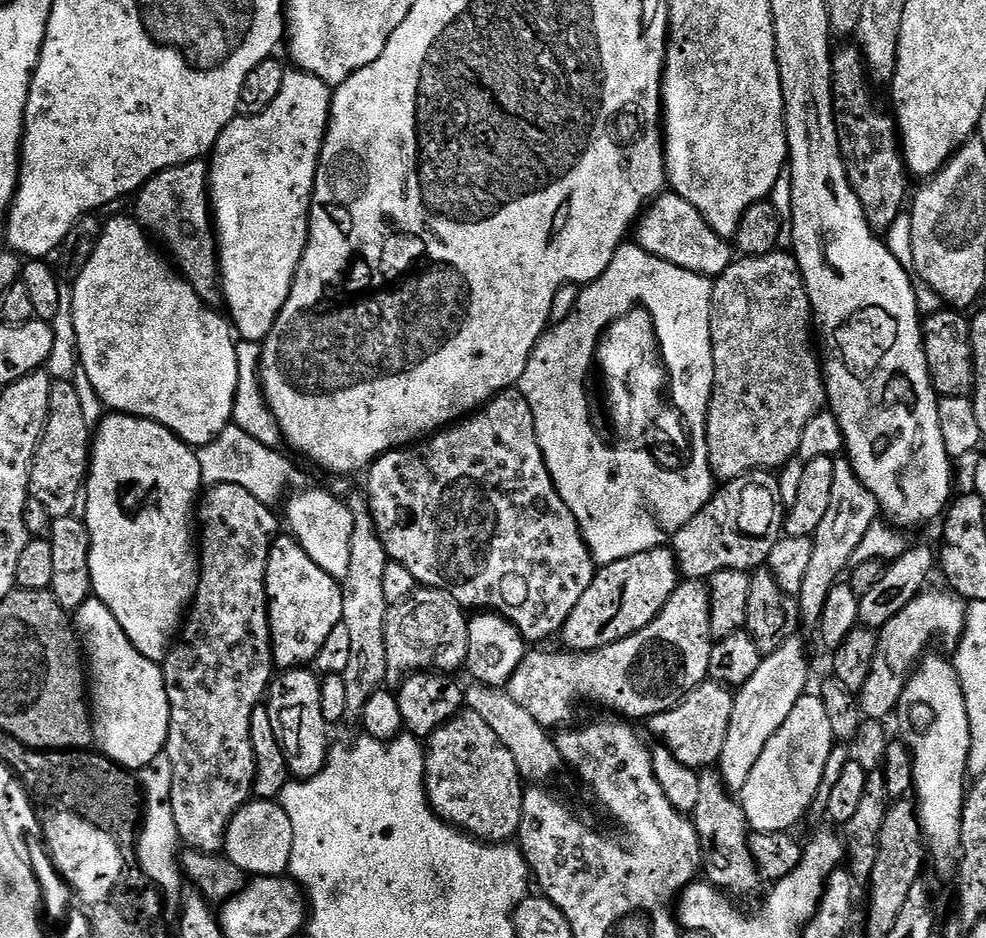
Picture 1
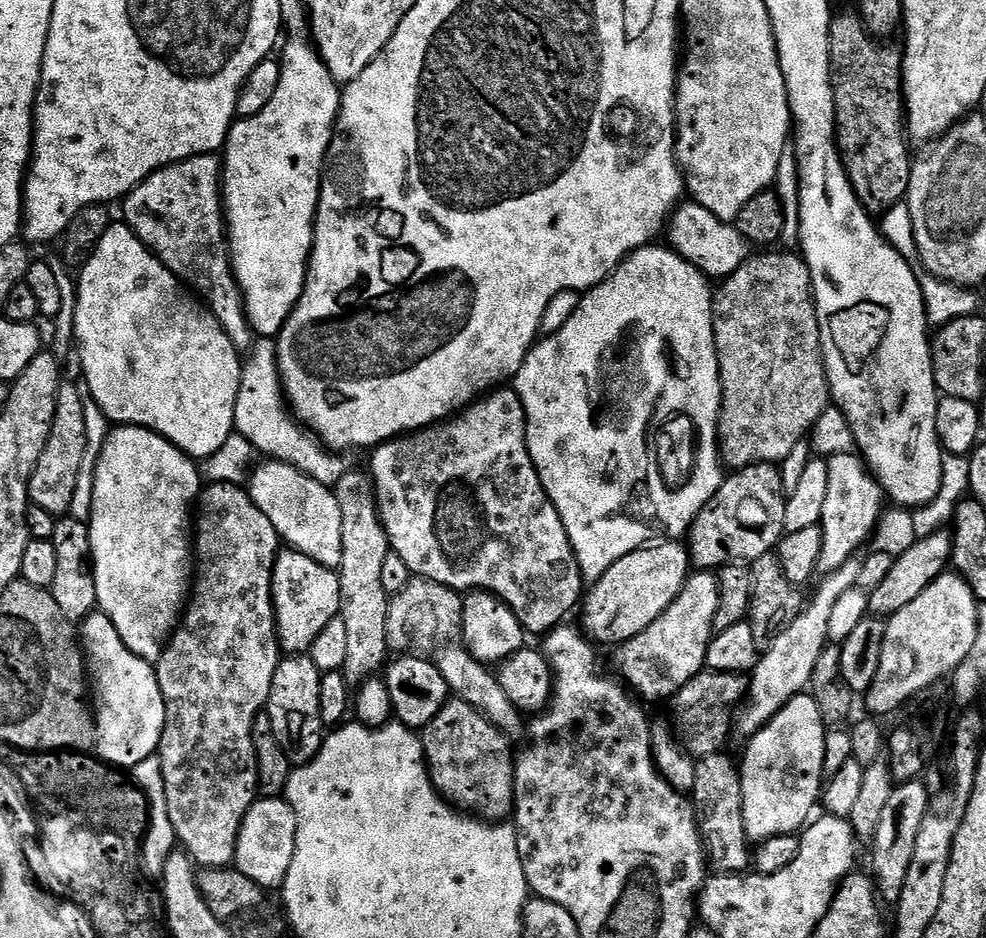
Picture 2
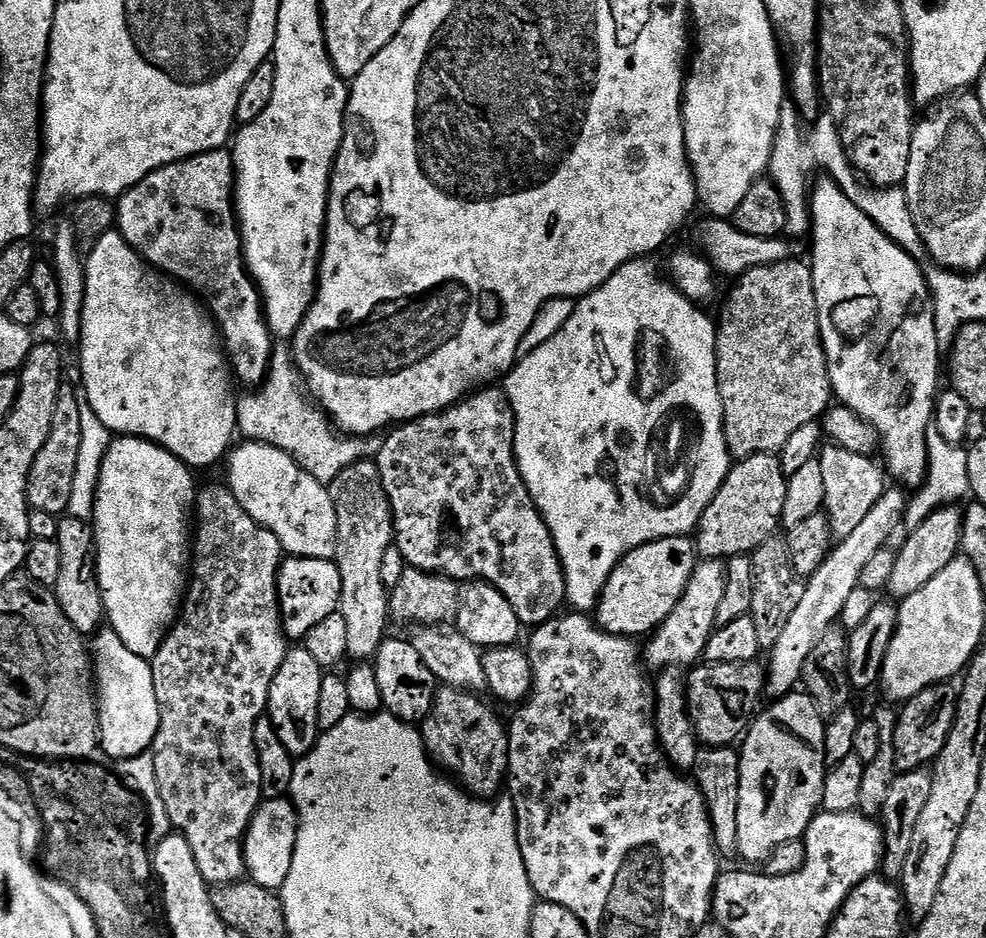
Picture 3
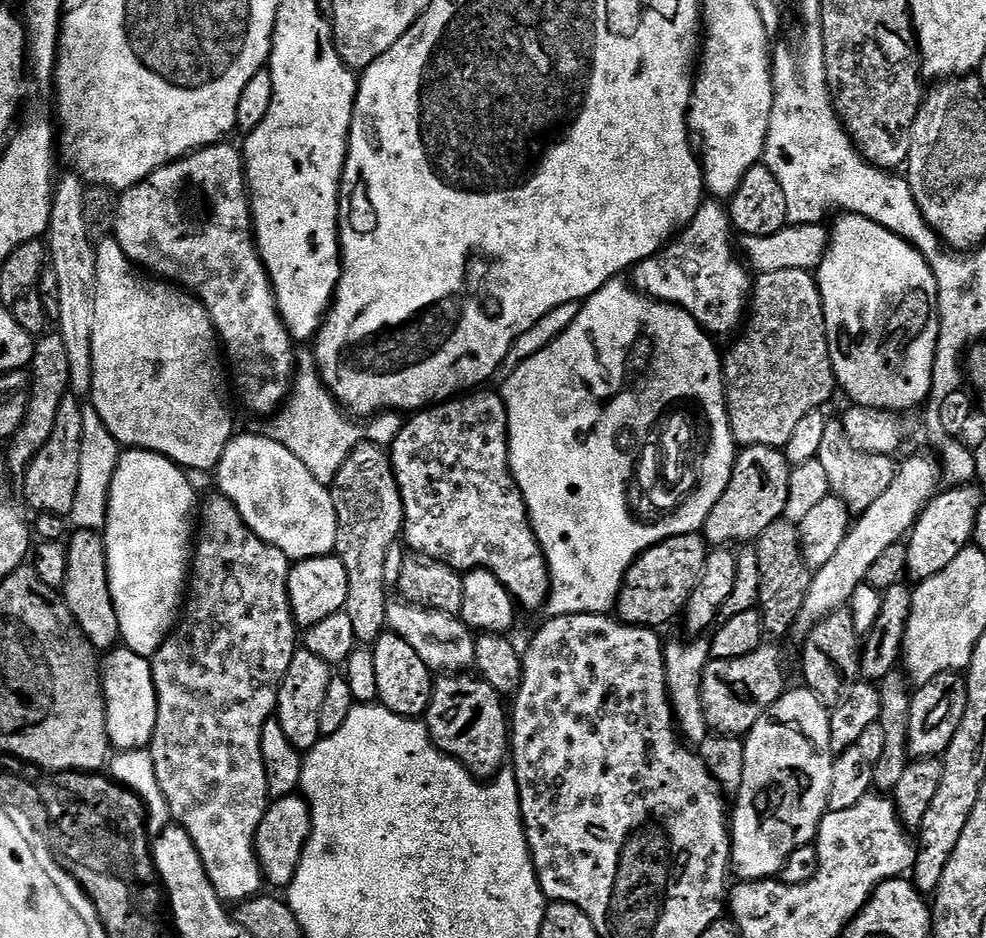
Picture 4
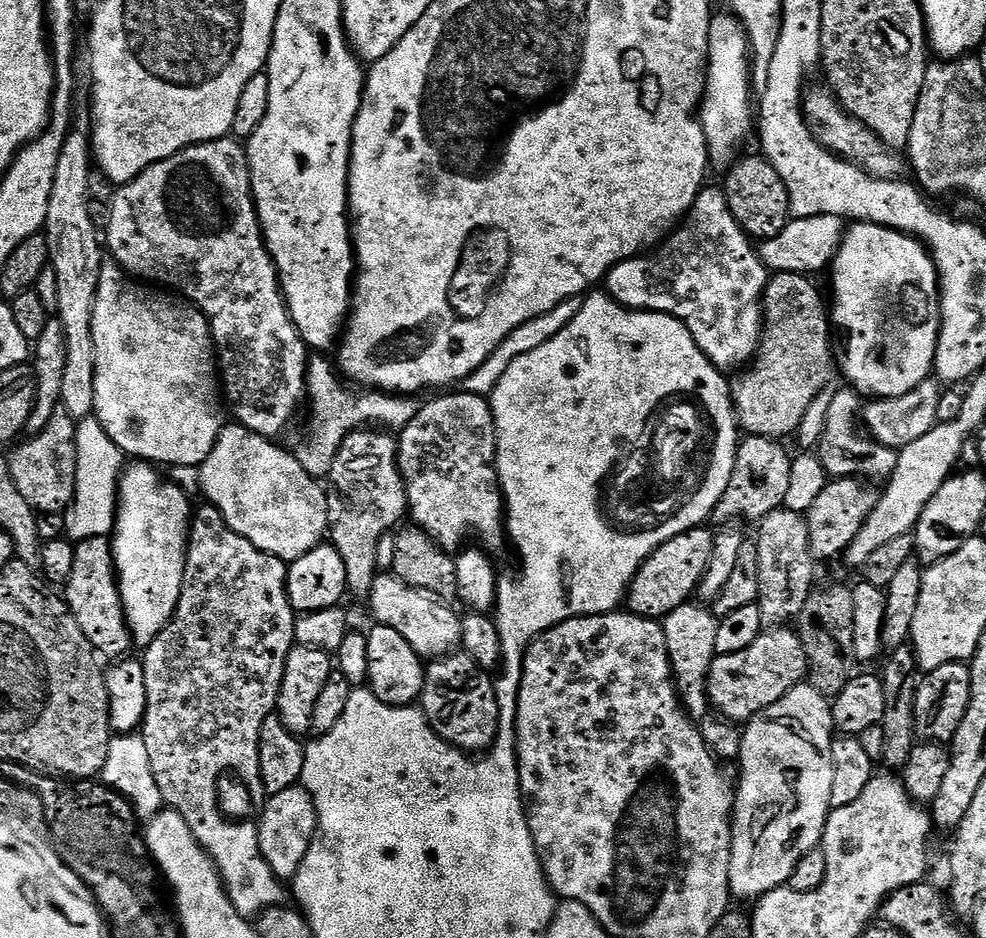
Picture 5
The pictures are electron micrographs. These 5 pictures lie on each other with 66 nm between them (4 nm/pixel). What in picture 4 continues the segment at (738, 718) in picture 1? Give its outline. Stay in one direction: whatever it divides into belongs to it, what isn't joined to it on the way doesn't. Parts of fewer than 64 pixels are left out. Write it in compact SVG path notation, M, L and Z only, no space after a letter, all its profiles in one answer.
M912 456L896 470L894 482L870 510L859 513L849 527L842 546L834 553L834 558L826 566L815 569L806 602L802 602L800 616L796 619L795 631L806 634L824 616L829 616L851 601L857 587L865 583L870 566L878 561L886 550L901 543L911 533L922 510L931 502L941 487L941 466L931 456Z

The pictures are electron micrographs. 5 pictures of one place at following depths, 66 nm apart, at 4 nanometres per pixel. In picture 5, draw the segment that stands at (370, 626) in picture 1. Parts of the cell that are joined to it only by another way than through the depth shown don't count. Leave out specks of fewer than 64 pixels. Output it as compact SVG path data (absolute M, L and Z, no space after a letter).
M354 431L346 438L346 442L342 442L342 446L334 458L334 466L326 477L327 483L332 483L332 488L327 489L328 536L330 543L338 550L338 554L342 554L342 562L346 562L348 592L351 595L360 596L360 598L366 598L372 593L372 587L378 575L378 546L382 542L382 538L389 535L401 523L399 520L403 516L405 519L408 512L408 495L400 473L400 463L396 461L397 451L397 437L387 431Z

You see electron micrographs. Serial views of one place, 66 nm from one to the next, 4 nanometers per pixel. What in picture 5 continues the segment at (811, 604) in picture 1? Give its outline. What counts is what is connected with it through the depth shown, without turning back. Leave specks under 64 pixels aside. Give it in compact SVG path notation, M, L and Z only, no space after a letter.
M851 386L841 387L834 394L834 398L830 402L830 411L826 414L826 427L822 430L822 438L818 445L818 457L825 468L827 475L832 478L855 478L865 482L887 481L888 477L894 474L894 470L898 466L899 451L895 448L887 448L879 444L878 441L872 439L865 434L861 428L862 424L862 396L855 388Z

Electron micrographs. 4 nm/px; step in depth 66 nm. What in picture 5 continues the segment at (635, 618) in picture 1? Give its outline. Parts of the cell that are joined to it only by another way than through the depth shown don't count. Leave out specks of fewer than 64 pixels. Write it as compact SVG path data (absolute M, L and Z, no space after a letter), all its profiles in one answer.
M701 526L698 528L691 528L688 532L683 532L680 536L675 536L670 538L670 542L666 542L662 546L658 546L658 550L654 554L650 554L650 558L646 558L646 562L638 570L638 574L632 579L632 585L628 587L626 593L626 608L627 611L634 613L635 616L644 616L647 620L660 620L663 617L666 617L671 614L674 610L678 610L678 606L689 603L693 599L694 593L700 587L700 580L706 574L706 566L710 562L710 554L714 550L714 536L710 531L707 532L707 527Z

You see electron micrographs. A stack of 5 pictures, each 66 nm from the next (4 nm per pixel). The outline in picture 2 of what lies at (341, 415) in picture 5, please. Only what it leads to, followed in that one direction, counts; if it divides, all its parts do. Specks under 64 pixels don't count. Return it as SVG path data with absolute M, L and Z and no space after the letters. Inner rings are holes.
M260 338L253 343L240 370L238 402L234 406L235 431L250 442L261 457L276 460L286 466L294 466L306 478L314 478L322 486L335 489L336 483L346 473L353 471L352 456L337 454L320 443L319 436L305 428L292 415L280 385L280 371L276 365L276 341ZM249 355L249 356L248 356Z

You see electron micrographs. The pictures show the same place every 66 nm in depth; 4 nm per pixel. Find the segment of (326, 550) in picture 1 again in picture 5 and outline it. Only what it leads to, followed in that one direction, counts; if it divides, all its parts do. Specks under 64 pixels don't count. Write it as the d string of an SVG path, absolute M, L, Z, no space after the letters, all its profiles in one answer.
M239 426L225 427L221 432L218 442L214 446L214 450L210 450L210 454L205 458L204 463L199 465L201 472L201 488L202 496L205 496L207 503L211 507L219 508L220 513L226 518L226 522L238 534L242 534L242 538L246 538L250 542L254 542L254 546L258 546L258 550L274 554L279 560L291 562L302 558L310 550L314 550L318 545L325 543L328 536L328 494L322 487L321 481L315 476L306 474L306 470L302 470L302 466L296 460L295 455L291 451L287 452L284 448L279 448L276 442L273 442L269 437L259 436L249 430L249 428L241 428Z

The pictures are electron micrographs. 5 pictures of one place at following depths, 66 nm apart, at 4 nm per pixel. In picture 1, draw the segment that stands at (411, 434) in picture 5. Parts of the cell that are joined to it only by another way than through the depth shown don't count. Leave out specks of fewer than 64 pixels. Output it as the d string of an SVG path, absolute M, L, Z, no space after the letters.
M509 390L499 396L492 397L475 414L461 419L459 422L413 443L388 452L372 461L367 469L368 492L366 503L372 514L372 521L376 527L376 535L380 537L382 546L388 551L389 561L396 561L413 575L415 583L428 588L445 588L447 595L455 600L465 610L491 610L501 615L511 625L516 627L525 641L542 640L550 634L556 633L563 627L566 618L573 612L574 606L582 598L582 594L589 589L590 582L596 573L596 563L588 549L580 528L573 518L572 512L562 502L553 485L552 476L545 466L540 447L537 444L534 418L524 396L519 391Z

